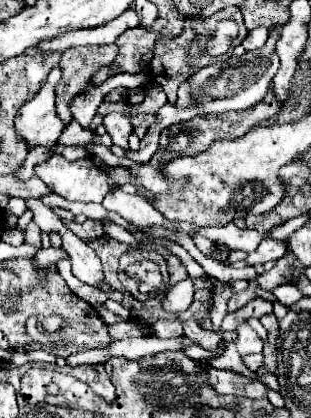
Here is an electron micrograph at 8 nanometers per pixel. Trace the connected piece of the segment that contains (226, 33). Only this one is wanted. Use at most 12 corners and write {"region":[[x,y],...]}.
{"region":[[220,21],[208,51],[224,55],[232,47],[238,27]]}

